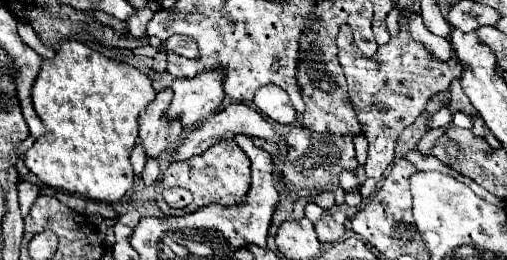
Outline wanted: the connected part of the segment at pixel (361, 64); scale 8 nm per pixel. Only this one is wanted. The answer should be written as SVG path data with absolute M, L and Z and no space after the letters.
M405 16L399 18L401 34L397 38L391 38L385 46L379 46L377 54L373 58L367 58L359 52L359 48L353 42L353 34L349 26L341 26L337 36L337 48L339 48L339 62L343 66L347 84L349 84L349 98L355 106L357 118L363 124L365 138L369 140L369 156L365 162L365 174L367 180L361 186L363 200L369 200L375 182L379 182L385 174L385 170L393 164L393 148L395 140L399 138L401 130L415 122L415 118L425 110L429 98L435 92L443 92L449 88L453 78L461 76L461 68L449 68L445 62L439 62L433 58L425 46L415 42L409 32L405 30Z

